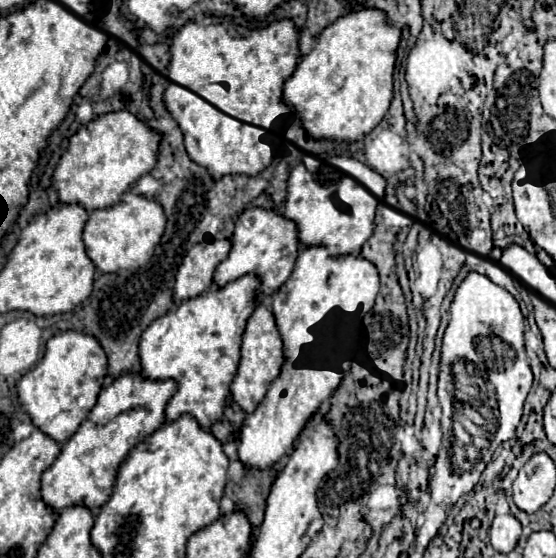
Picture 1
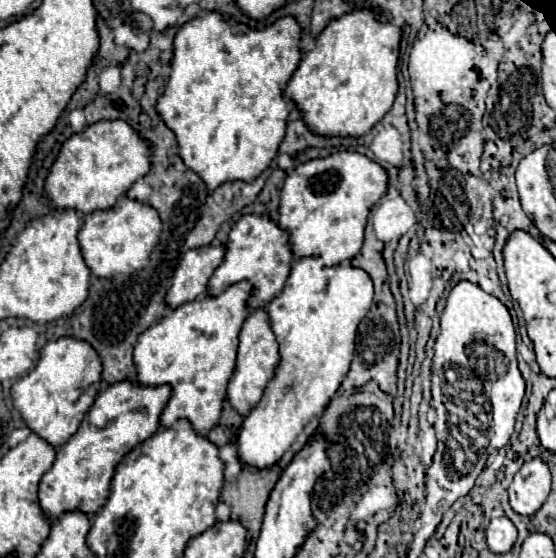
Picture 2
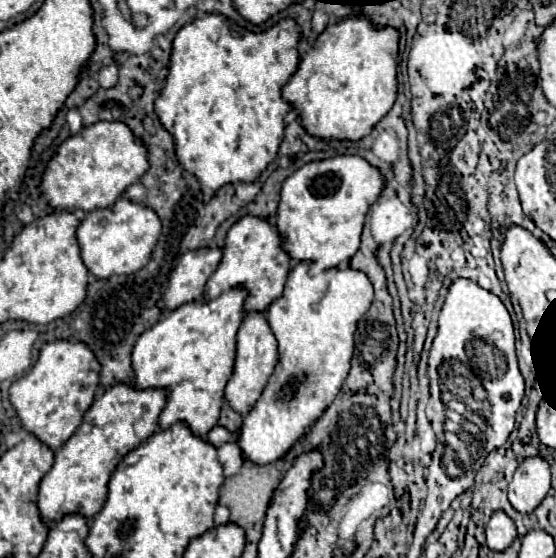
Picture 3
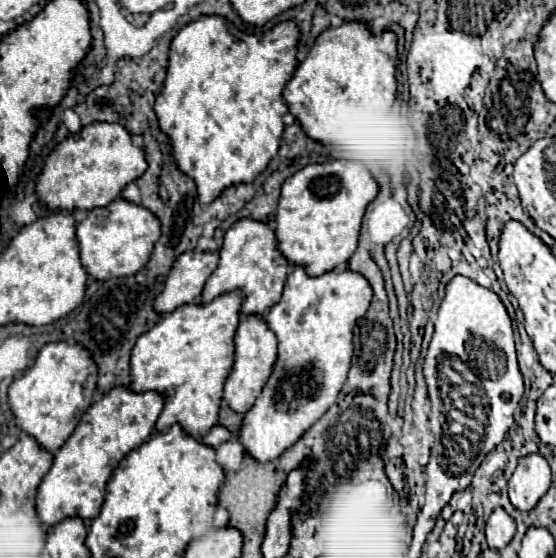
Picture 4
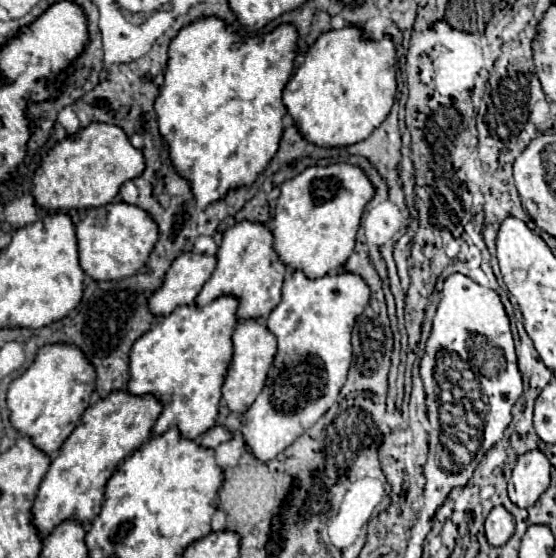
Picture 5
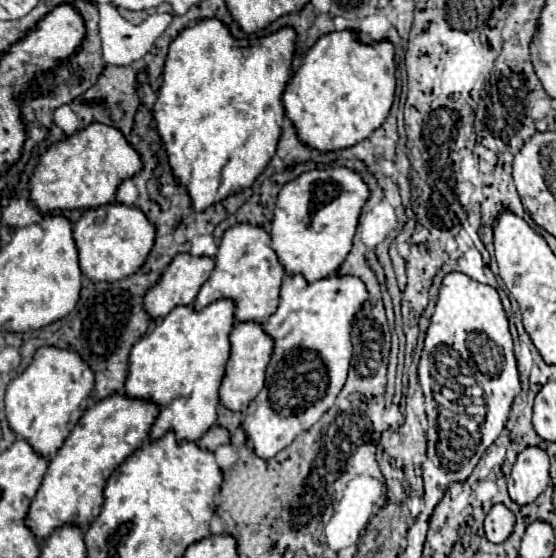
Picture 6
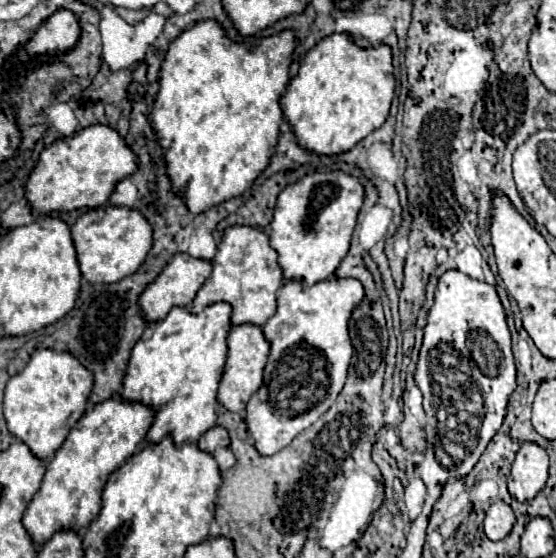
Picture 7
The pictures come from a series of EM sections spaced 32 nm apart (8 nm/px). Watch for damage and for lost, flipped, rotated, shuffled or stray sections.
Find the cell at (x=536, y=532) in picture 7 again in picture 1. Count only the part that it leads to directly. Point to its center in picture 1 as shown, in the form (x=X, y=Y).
(x=542, y=555)

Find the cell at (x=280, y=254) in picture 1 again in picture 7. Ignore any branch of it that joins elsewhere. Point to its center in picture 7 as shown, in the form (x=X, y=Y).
(x=246, y=272)

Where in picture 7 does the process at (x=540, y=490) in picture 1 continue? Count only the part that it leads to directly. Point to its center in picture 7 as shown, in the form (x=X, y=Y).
(x=530, y=474)

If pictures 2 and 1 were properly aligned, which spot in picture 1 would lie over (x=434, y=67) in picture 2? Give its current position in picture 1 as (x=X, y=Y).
(x=430, y=73)

